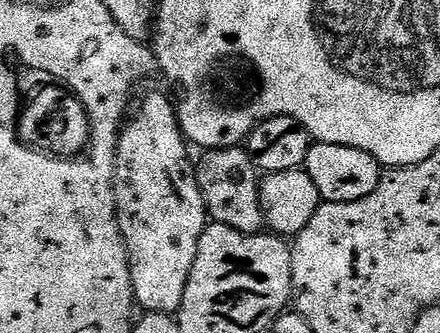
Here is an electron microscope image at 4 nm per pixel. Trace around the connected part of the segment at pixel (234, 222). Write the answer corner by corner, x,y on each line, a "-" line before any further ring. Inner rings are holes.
240,145
213,147
205,150
201,155
204,156
198,159
195,164
196,180
204,198
204,208
208,211
209,220
226,225
230,229
238,229
238,233
246,233
247,235
261,234
265,230
266,224
262,213
262,205
260,204
260,179
247,150

